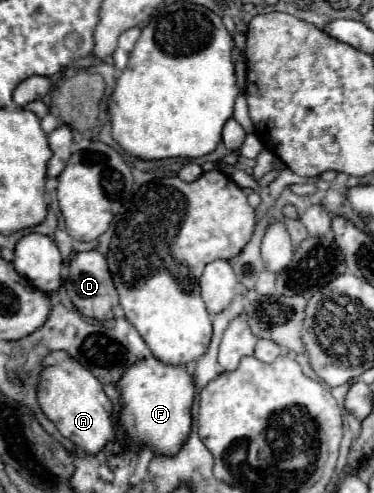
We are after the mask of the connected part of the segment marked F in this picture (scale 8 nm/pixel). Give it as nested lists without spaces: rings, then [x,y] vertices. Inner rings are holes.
[[[156,357],[132,363],[116,385],[122,397],[122,411],[118,415],[120,427],[126,433],[128,447],[148,447],[154,455],[174,457],[192,429],[192,401],[196,393],[194,373],[186,365],[164,365]]]

